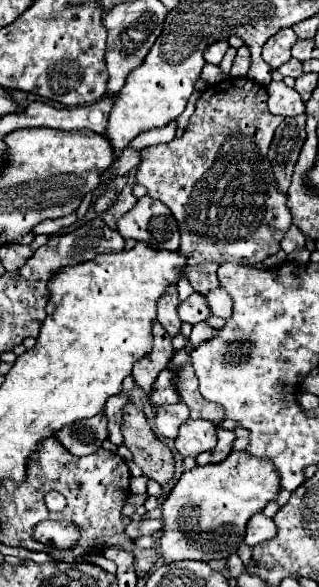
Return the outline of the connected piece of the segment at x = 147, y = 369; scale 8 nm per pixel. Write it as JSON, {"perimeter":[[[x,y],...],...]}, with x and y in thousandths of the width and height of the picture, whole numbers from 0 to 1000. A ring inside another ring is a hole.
{"perimeter":[[[486,547],[480,550],[480,598],[417,622],[417,646],[423,646],[429,659],[442,659],[455,666],[461,676],[467,676],[467,666],[473,666],[492,639],[530,622],[542,598],[549,595],[536,588],[536,574],[511,564],[498,547]]]}

